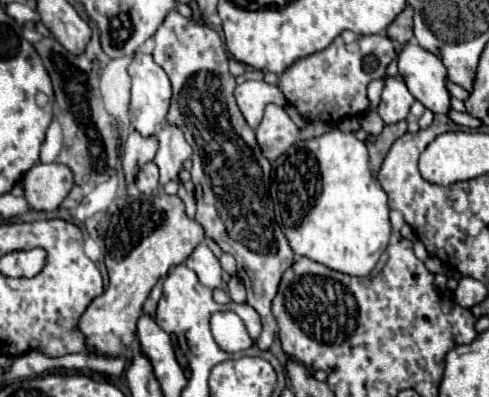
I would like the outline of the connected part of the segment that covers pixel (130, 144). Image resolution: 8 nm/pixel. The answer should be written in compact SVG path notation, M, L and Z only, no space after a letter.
M133 130L125 142L125 150L123 150L123 170L127 176L127 182L135 180L135 174L139 170L139 166L143 166L145 162L151 162L155 158L157 152L157 138L155 134L143 138L137 130Z

